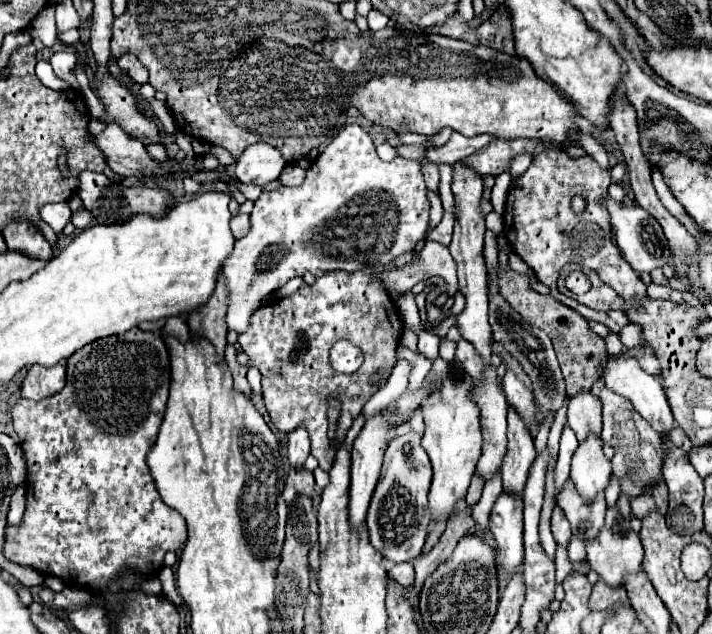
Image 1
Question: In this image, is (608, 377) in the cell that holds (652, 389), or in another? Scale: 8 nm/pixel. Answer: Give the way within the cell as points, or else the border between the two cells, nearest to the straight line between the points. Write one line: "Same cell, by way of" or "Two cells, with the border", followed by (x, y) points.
Same cell, by way of (631, 378)

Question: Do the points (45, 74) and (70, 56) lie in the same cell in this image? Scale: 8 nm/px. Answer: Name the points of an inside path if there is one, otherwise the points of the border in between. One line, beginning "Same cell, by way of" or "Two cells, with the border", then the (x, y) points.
Two cells, with the border (49, 62), (55, 75), (59, 79), (70, 83), (72, 88)

